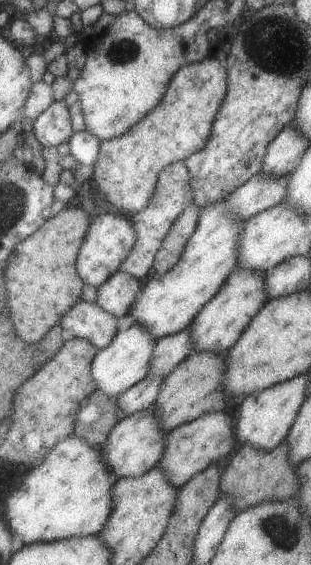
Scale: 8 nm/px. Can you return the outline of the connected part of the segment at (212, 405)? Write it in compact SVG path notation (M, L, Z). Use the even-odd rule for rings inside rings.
M193 351L184 358L162 381L160 395L152 407L152 411L160 417L160 425L166 431L172 431L179 425L191 422L193 419L216 413L226 407L228 397L222 395L222 379L226 371L227 352L210 353L210 351Z

